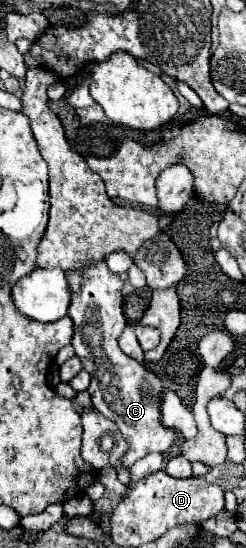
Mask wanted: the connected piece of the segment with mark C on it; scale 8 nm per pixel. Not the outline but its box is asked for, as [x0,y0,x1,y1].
[66,262,174,468]

